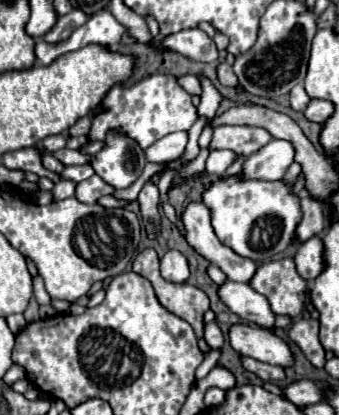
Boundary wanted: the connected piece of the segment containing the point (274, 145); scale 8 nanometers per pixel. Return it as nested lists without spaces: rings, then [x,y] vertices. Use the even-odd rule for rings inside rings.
[[[272,139],[260,151],[250,155],[240,169],[242,179],[258,179],[258,181],[278,181],[284,177],[286,169],[294,161],[294,147],[288,141]]]

